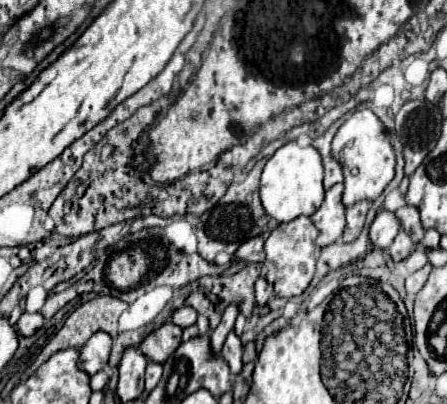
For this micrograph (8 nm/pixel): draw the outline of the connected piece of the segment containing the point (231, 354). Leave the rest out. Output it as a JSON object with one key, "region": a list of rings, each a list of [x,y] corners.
{"region":[[[231,331],[231,333],[227,335],[227,341],[225,341],[223,351],[221,351],[221,357],[223,357],[225,363],[229,365],[231,373],[241,373],[241,369],[243,369],[241,355],[243,355],[243,345],[241,345],[239,337]]]}

